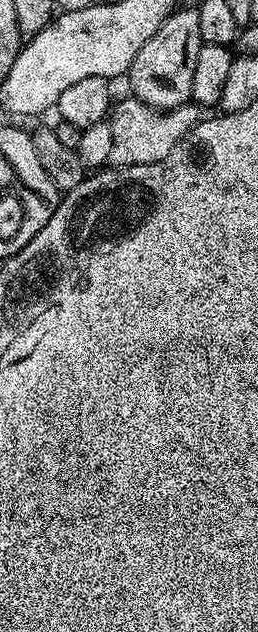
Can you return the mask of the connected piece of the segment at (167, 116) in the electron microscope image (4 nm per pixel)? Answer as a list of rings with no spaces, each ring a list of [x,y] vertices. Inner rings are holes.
[[[125,96],[125,101],[117,100],[110,110],[112,127],[112,150],[108,156],[113,166],[149,165],[165,161],[174,147],[188,133],[191,133],[202,113],[195,104],[185,103],[177,109],[163,111],[152,109],[137,97]]]

